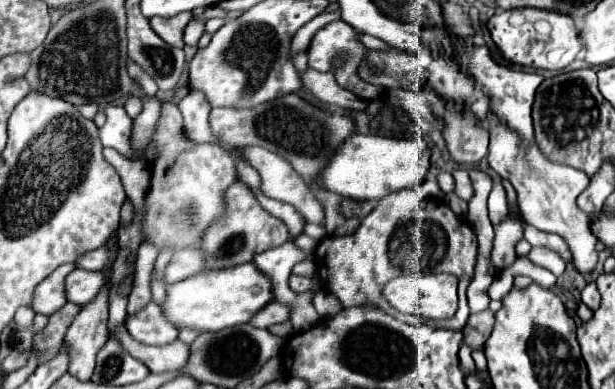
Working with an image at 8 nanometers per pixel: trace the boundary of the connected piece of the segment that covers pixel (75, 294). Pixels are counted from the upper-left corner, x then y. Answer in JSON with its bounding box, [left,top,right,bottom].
[66,269,104,305]

